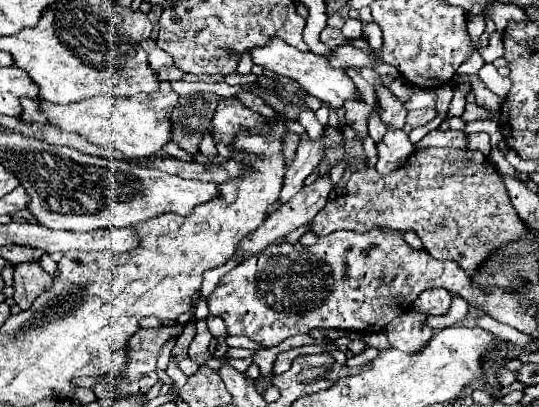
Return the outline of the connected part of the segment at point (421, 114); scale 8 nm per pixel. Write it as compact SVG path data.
M436 108L412 110L412 112L408 112L408 116L406 116L406 122L408 122L412 128L418 128L418 126L424 126L424 124L428 124L428 122L430 122L434 116L436 116Z

